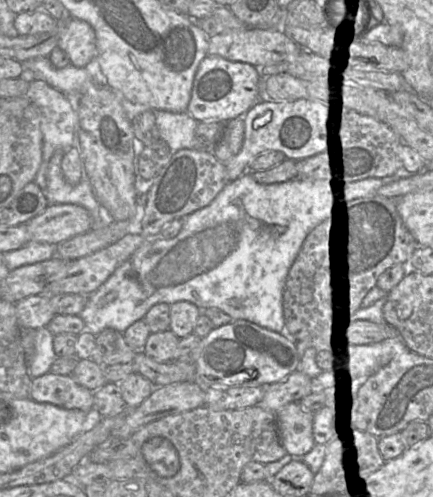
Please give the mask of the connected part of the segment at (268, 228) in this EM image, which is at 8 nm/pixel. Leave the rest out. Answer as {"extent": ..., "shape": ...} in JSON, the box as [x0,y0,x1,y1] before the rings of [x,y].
{"extent":[78,168,412,335],"shape":[[[404,168],[399,169],[394,175],[386,177],[378,177],[375,179],[369,179],[352,183],[324,183],[318,181],[311,181],[308,179],[295,178],[289,181],[272,183],[272,184],[260,184],[252,177],[249,172],[245,172],[243,175],[233,181],[229,181],[224,188],[218,193],[218,195],[205,207],[200,208],[189,215],[181,218],[183,220],[182,228],[179,233],[170,239],[156,238],[146,239],[142,245],[140,245],[136,251],[131,255],[129,259],[123,262],[112,275],[93,293],[88,295],[88,301],[84,309],[78,315],[85,324],[85,330],[98,335],[104,329],[114,329],[123,333],[129,326],[138,320],[143,320],[148,310],[159,303],[166,303],[171,305],[179,301],[186,301],[194,304],[199,309],[214,308],[218,309],[233,320],[243,319],[257,324],[261,327],[281,333],[284,327],[284,314],[283,314],[283,290],[288,276],[288,272],[296,259],[298,252],[304,242],[304,239],[308,233],[327,215],[336,211],[337,209],[346,206],[350,203],[372,197],[376,195],[376,192],[382,186],[385,186],[391,182],[405,178],[412,175]]]}

